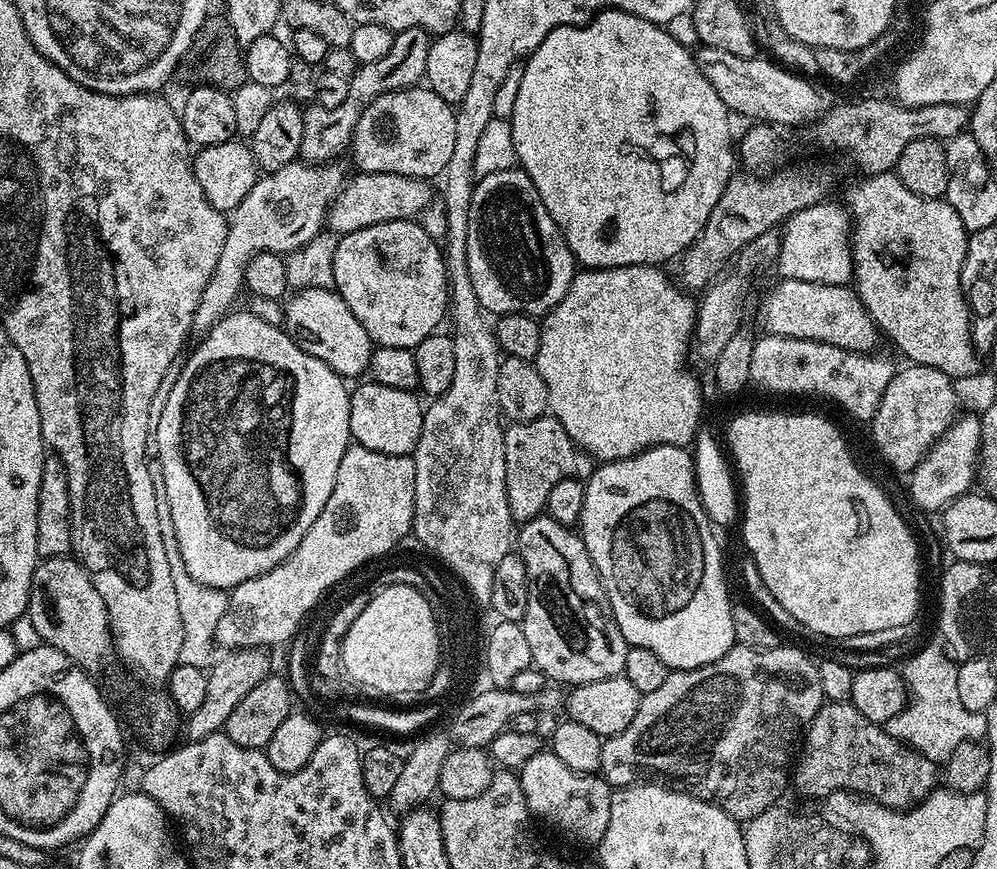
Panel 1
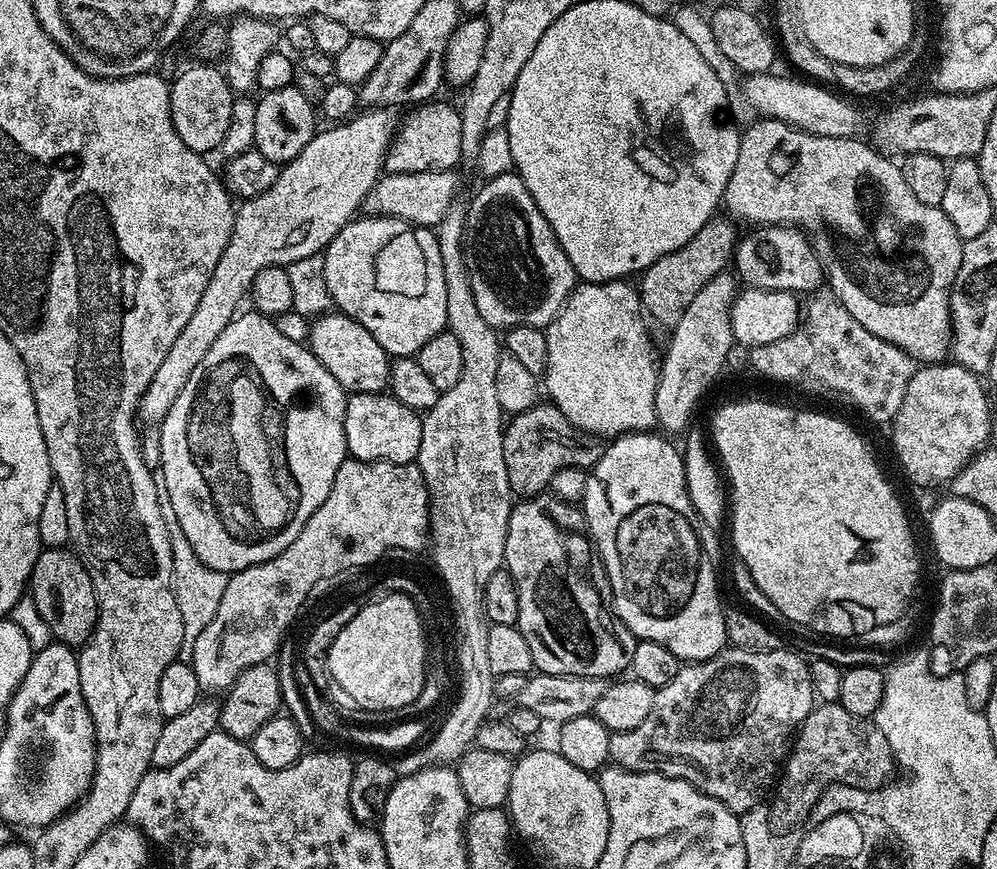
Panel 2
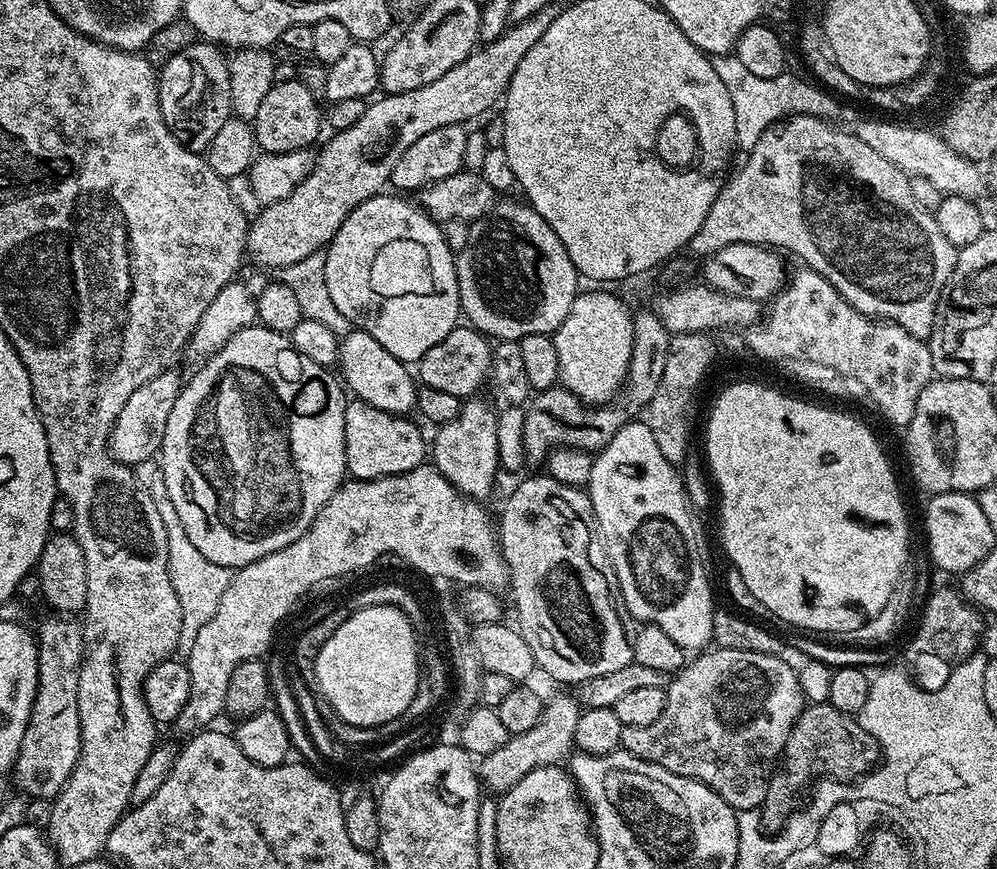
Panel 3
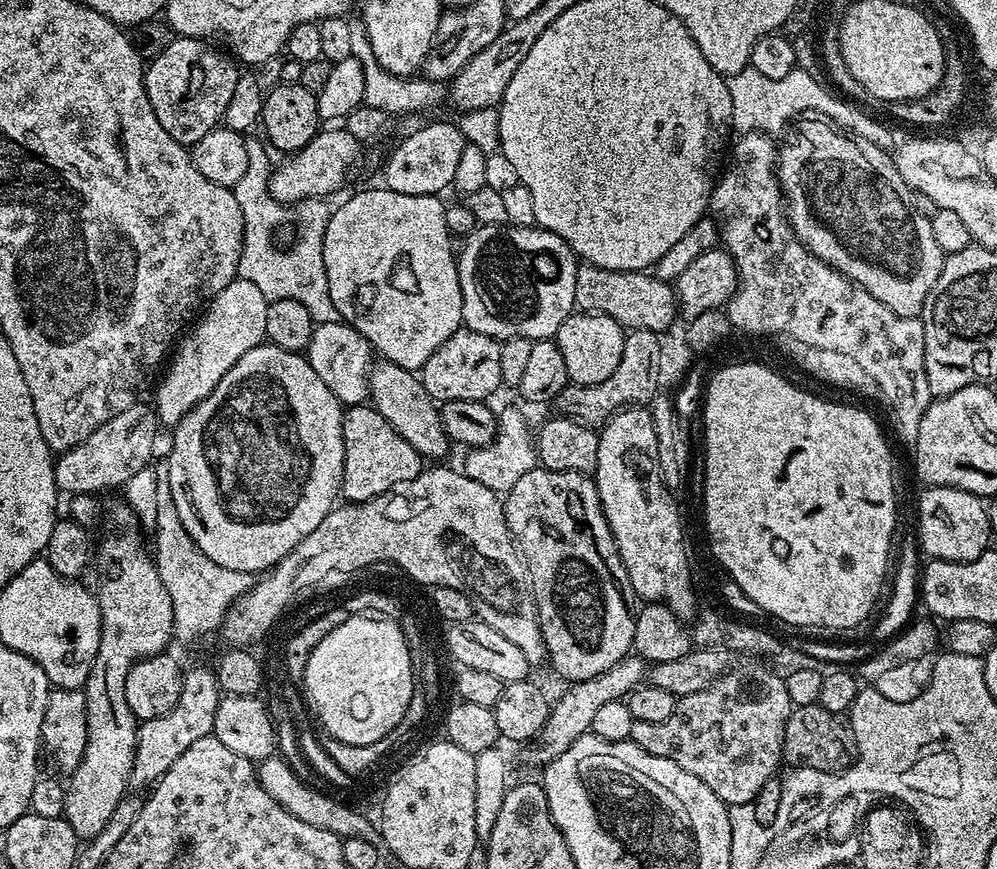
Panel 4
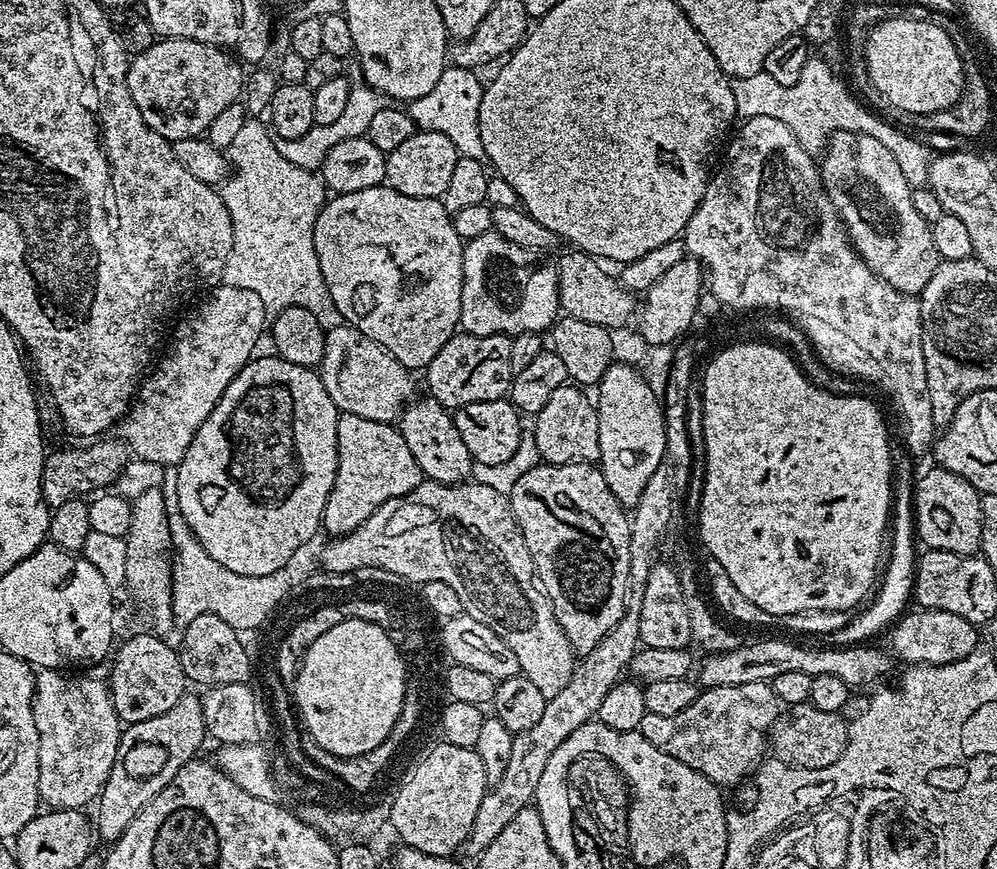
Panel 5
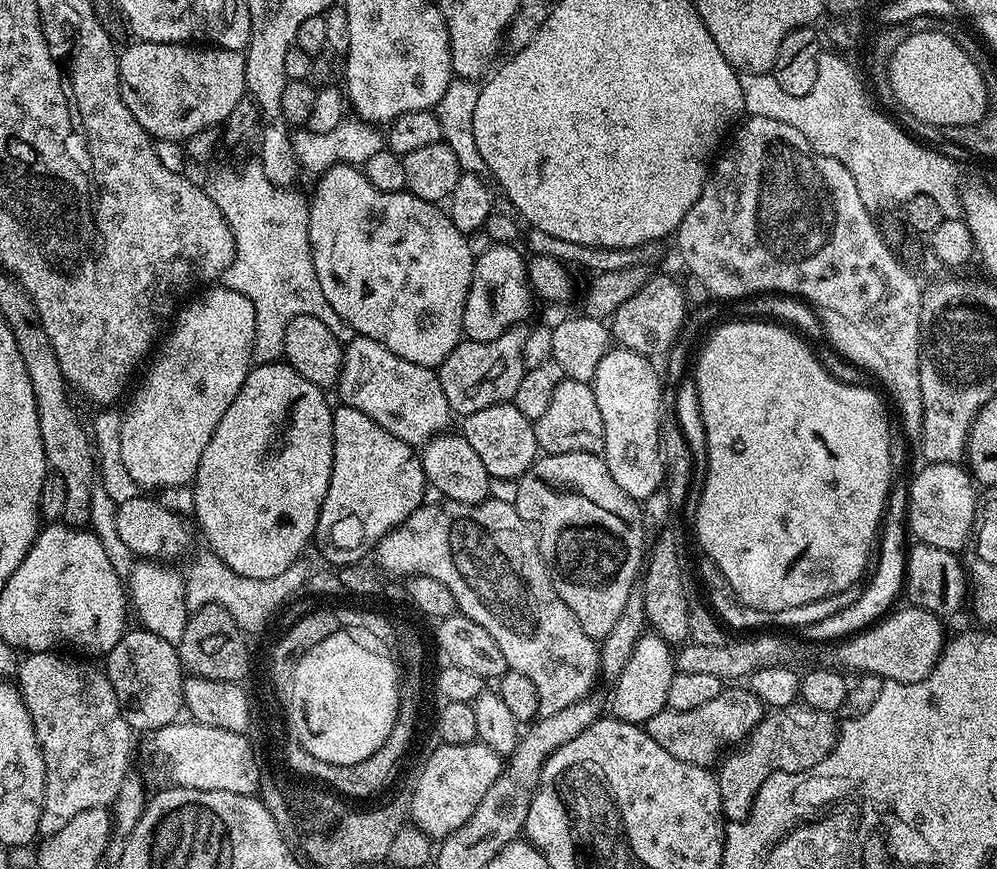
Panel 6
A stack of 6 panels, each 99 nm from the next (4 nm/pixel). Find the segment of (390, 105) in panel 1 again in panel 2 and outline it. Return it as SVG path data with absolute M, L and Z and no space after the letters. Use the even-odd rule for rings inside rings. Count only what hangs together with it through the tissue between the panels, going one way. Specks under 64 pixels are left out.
M428 102L417 107L416 112L408 121L399 125L398 131L392 141L392 147L388 149L388 157L384 159L384 166L388 172L446 172L457 167L456 163L462 160L462 118L455 107L450 108L446 104Z

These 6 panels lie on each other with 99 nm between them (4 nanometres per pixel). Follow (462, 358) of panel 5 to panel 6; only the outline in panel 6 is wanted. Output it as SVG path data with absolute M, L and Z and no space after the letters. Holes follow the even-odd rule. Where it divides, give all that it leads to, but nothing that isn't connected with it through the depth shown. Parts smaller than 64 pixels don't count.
M521 322L507 328L493 340L461 339L460 345L438 365L442 394L457 417L486 410L486 406L507 404L515 397L518 382L522 382L525 366L522 362L522 345L526 342L529 325Z

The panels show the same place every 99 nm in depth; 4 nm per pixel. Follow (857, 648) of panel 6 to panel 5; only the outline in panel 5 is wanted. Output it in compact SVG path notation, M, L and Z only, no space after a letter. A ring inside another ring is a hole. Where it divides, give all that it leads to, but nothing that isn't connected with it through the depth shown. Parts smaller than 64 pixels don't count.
M920 608L915 611L909 611L901 616L891 629L893 648L891 651L897 661L905 660L908 666L949 664L958 662L969 656L971 652L977 651L977 625L966 622L966 618L962 618L958 614L950 614L946 610Z

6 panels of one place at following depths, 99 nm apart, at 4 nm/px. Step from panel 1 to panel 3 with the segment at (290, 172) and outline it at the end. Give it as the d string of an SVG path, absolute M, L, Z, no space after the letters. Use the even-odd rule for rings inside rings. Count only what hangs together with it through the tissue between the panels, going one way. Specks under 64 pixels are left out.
M549 2L529 20L505 28L497 40L473 51L471 56L446 70L442 78L418 90L373 99L366 114L362 114L354 126L329 135L328 145L315 153L307 178L289 196L259 209L256 220L254 216L248 225L247 255L250 258L252 255L253 262L264 268L283 270L321 251L359 204L385 191L398 158L402 158L422 134L451 124L467 125L467 120L483 112L491 113L491 108L503 101L516 67L526 58L534 42L550 30L557 11L557 5ZM165 370L130 394L126 406L122 406L122 414L118 414L110 441L110 451L121 464L135 466L159 453L166 434L166 422L170 422L170 410L174 410L174 402L178 402L181 387L182 379L176 370Z

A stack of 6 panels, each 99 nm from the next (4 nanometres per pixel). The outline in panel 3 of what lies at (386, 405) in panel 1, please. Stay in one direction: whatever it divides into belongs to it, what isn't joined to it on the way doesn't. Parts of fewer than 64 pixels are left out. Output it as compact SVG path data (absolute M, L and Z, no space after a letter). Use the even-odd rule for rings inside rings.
M349 399L346 403L346 469L353 480L377 480L383 476L397 476L419 468L426 460L426 440L420 428L407 415L395 416L393 412L378 410L378 406L370 406L365 400Z

